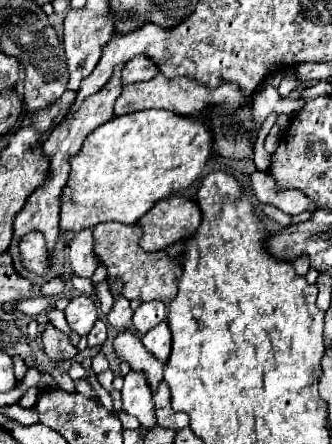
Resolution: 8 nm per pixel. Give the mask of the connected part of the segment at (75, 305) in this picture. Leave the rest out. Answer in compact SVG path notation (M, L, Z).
M82 295L82 297L76 297L70 301L70 305L66 307L66 323L68 327L78 333L78 335L88 335L94 321L98 319L98 311L96 311L96 305L90 297Z

